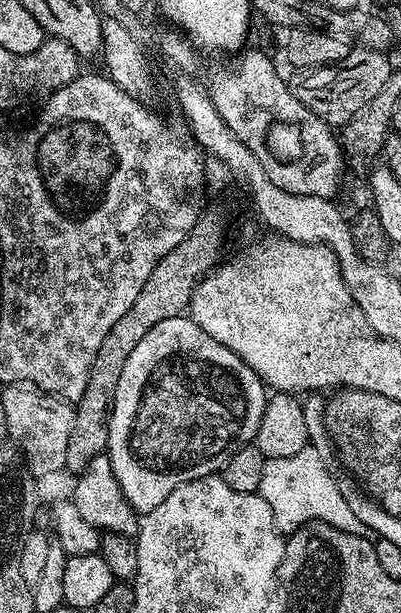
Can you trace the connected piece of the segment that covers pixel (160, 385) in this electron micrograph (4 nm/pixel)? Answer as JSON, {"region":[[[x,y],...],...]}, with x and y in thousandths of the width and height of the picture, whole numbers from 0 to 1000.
{"region":[[[451,512],[394,525],[357,548],[354,558],[344,558],[344,564],[334,564],[324,584],[314,584],[314,597],[304,597],[304,617],[294,617],[294,630],[279,651],[279,670],[269,675],[264,741],[274,747],[284,780],[294,780],[294,793],[304,793],[304,806],[314,806],[314,819],[324,819],[324,825],[337,835],[357,838],[384,832],[384,825],[397,825],[414,814],[414,806],[424,806],[424,799],[476,783],[546,772],[556,765],[559,755],[596,731],[636,719],[638,701],[653,688],[661,651],[663,628],[648,618],[648,612],[633,604],[623,604],[623,597],[613,597],[613,591],[603,591],[603,584],[594,584],[594,577],[564,571],[564,564],[554,564],[549,558],[534,558],[534,551],[524,551],[524,545],[514,545],[514,538],[504,538],[481,525],[476,514]]]}

